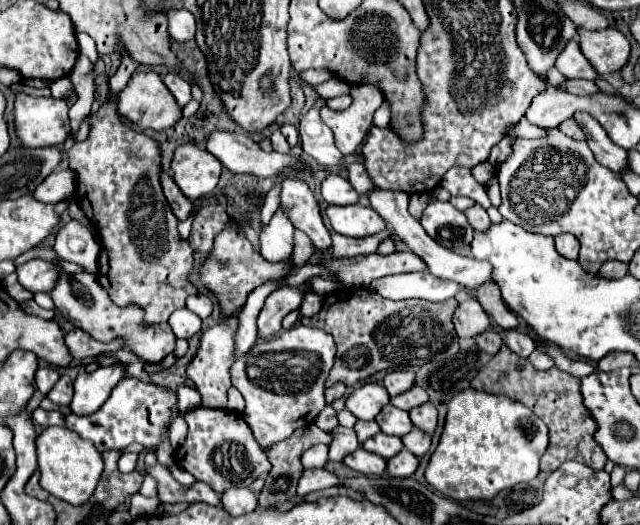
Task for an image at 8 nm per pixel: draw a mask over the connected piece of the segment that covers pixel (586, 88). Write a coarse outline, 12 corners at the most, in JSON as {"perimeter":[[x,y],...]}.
{"perimeter":[[567,80],[567,92],[591,96],[599,88],[589,80]]}

